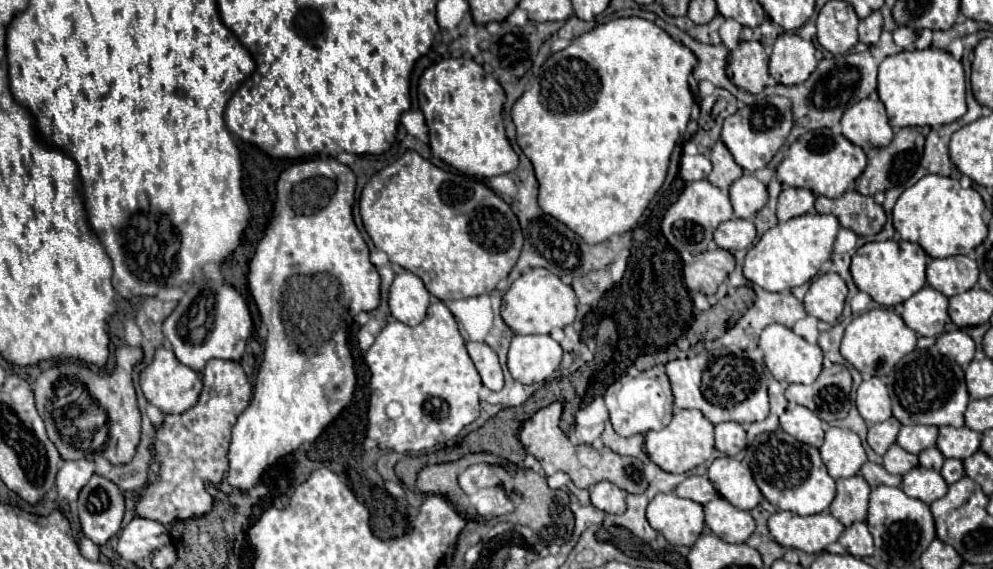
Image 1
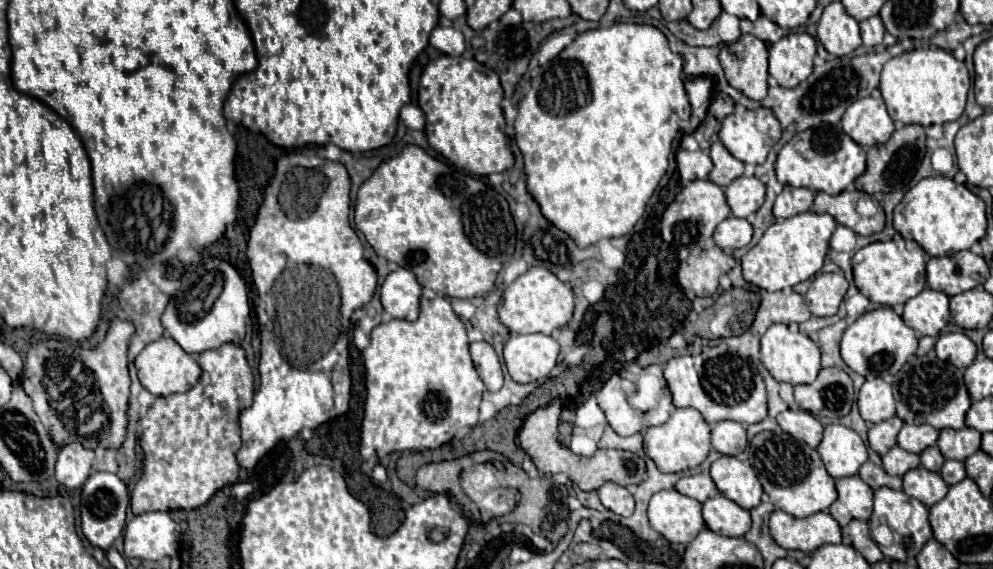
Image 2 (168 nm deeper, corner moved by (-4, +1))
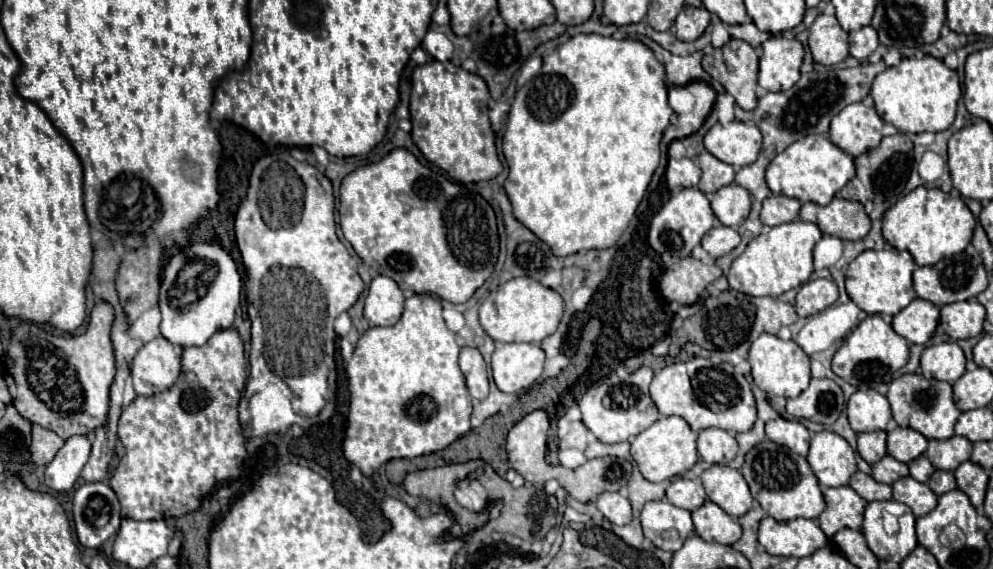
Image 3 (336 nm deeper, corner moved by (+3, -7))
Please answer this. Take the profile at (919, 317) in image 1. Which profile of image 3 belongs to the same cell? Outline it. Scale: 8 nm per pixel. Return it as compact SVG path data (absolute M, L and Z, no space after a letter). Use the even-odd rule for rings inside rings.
M915 298L893 316L893 330L911 344L927 344L939 324L939 308L923 298Z

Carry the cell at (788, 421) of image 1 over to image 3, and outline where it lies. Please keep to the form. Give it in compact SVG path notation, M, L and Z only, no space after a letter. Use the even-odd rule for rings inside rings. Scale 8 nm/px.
M775 418L775 420L769 420L765 424L765 434L769 440L773 440L775 444L781 444L781 446L787 446L791 448L793 452L801 454L801 456L807 456L809 452L809 440L811 440L811 434L809 430L797 422L797 420L785 420L785 418Z

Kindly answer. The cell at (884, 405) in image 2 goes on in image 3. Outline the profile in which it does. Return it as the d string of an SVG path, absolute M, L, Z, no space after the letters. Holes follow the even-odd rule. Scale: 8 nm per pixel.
M859 388L847 402L847 418L857 434L887 430L891 420L891 406L877 390Z

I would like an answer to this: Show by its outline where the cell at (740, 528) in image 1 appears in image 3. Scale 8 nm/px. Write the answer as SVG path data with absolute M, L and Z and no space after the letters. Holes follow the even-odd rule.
M705 502L701 508L693 510L693 524L695 532L705 542L717 544L735 544L741 538L741 526L735 518L725 514L717 504Z

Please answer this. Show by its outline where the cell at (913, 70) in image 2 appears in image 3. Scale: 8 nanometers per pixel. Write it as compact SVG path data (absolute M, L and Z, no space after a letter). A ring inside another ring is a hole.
M933 56L903 58L899 66L881 72L871 86L877 114L903 132L941 132L955 120L957 102L961 98L961 84L955 70L947 68Z

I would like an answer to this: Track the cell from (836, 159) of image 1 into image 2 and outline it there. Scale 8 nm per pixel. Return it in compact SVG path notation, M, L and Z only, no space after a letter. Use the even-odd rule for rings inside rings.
M818 126L796 134L778 154L776 176L778 182L788 186L804 186L814 192L836 196L844 192L866 170L866 150L852 142L842 128Z

